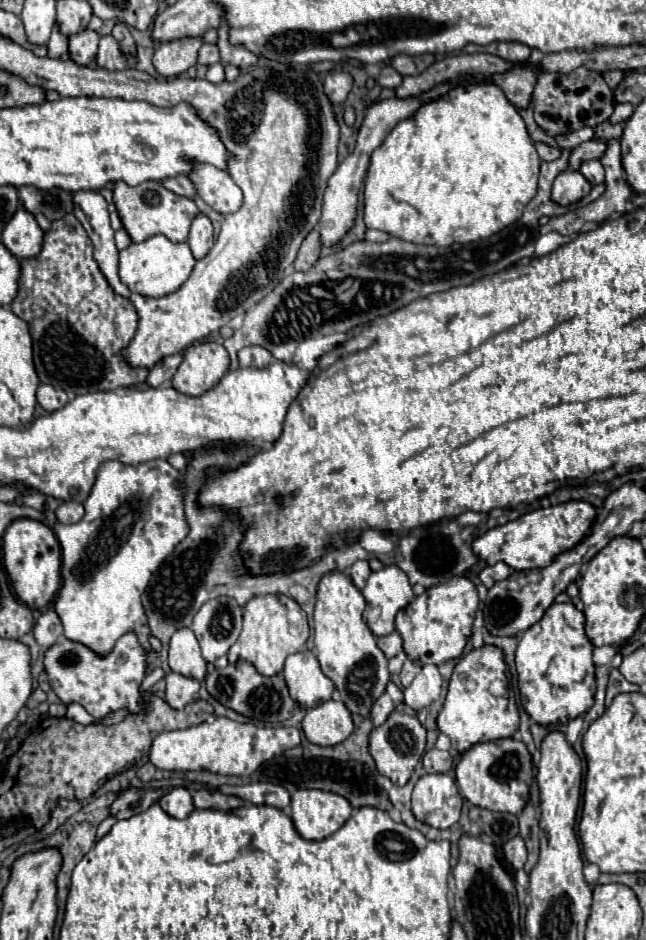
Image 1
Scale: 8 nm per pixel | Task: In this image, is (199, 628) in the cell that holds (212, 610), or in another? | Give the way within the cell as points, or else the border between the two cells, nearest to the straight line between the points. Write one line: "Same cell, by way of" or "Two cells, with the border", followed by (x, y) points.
Same cell, by way of (205, 619)

